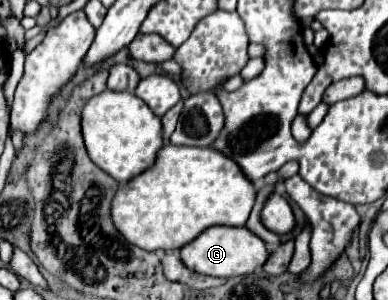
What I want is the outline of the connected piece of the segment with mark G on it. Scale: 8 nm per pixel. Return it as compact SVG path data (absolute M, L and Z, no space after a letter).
M214 225L202 231L194 241L190 241L180 249L180 255L182 263L188 269L226 279L232 275L248 275L258 267L262 267L270 257L266 243L258 235L254 235L248 227L224 227L224 225Z

